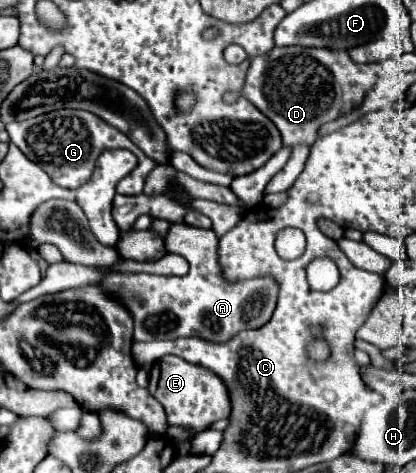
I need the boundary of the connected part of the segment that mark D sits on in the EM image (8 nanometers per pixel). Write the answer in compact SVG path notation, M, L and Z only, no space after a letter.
M275 46L271 52L251 60L251 66L245 76L245 84L239 94L245 96L249 102L253 102L255 108L261 110L277 126L283 138L283 146L297 146L297 144L311 146L319 138L319 128L323 124L347 116L363 104L367 92L375 86L381 66L385 66L385 62L357 64L349 58L347 52L329 52L325 48L297 48L297 46L277 48Z

